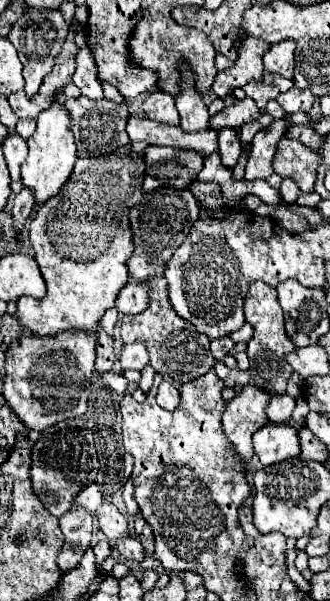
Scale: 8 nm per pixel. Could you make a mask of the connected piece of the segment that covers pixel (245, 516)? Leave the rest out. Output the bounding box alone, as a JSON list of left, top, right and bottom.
[239,504,261,538]

